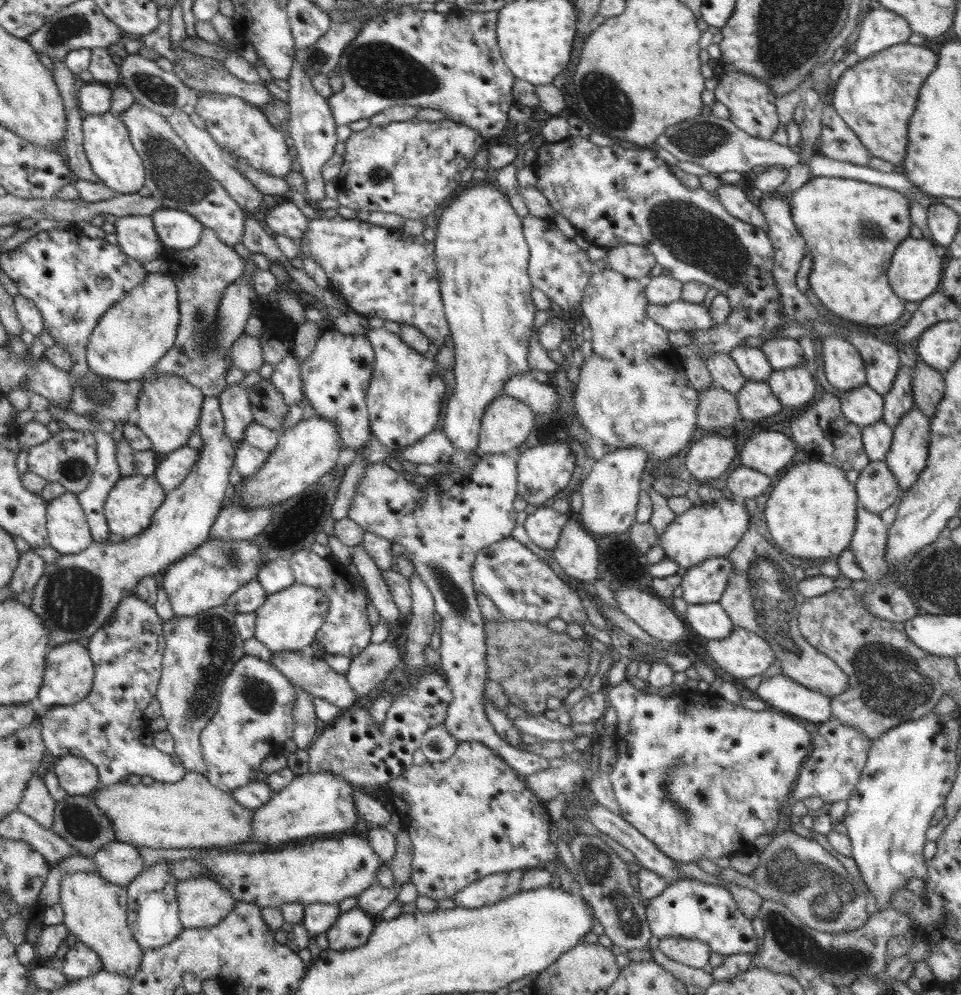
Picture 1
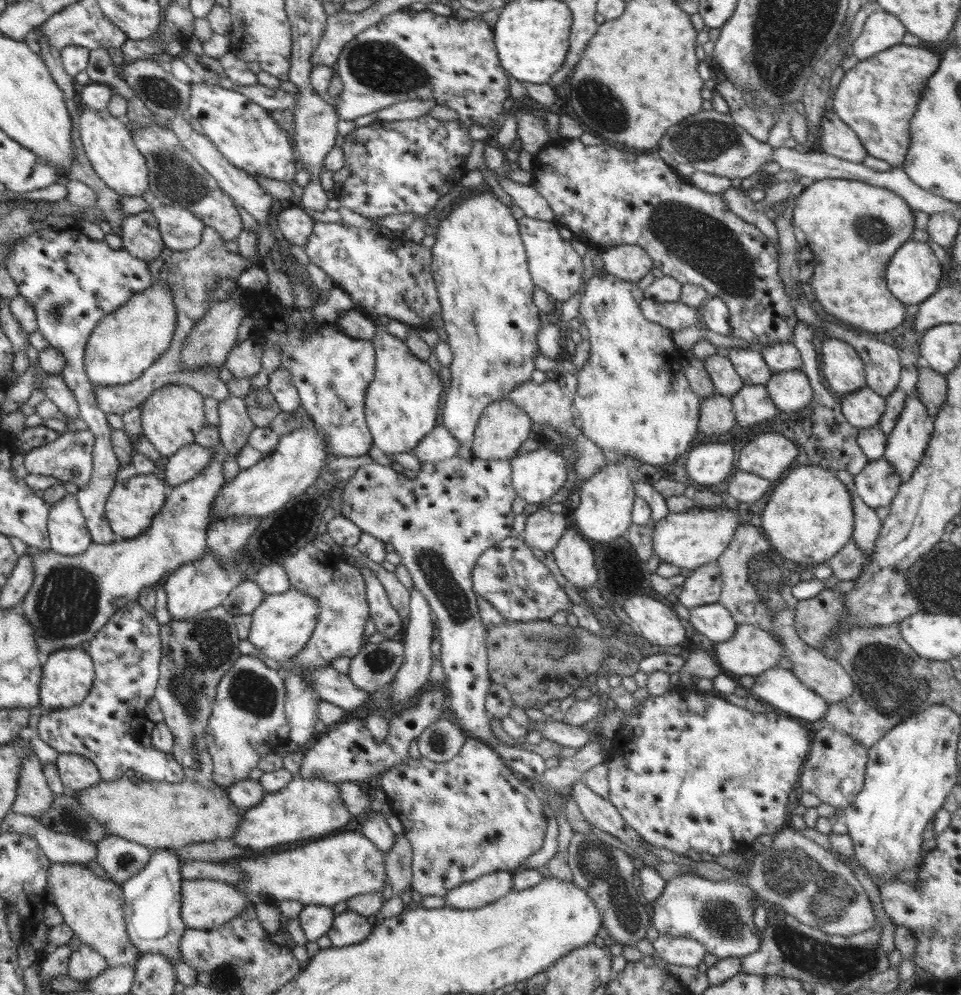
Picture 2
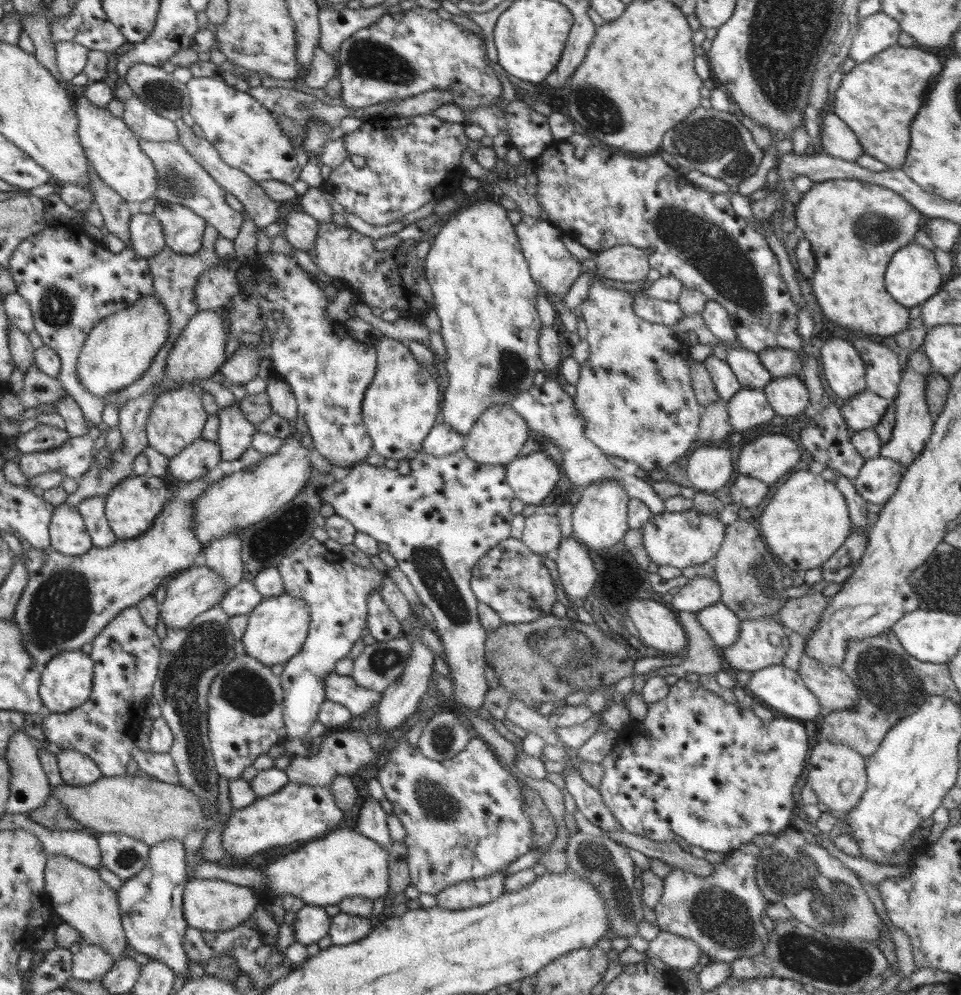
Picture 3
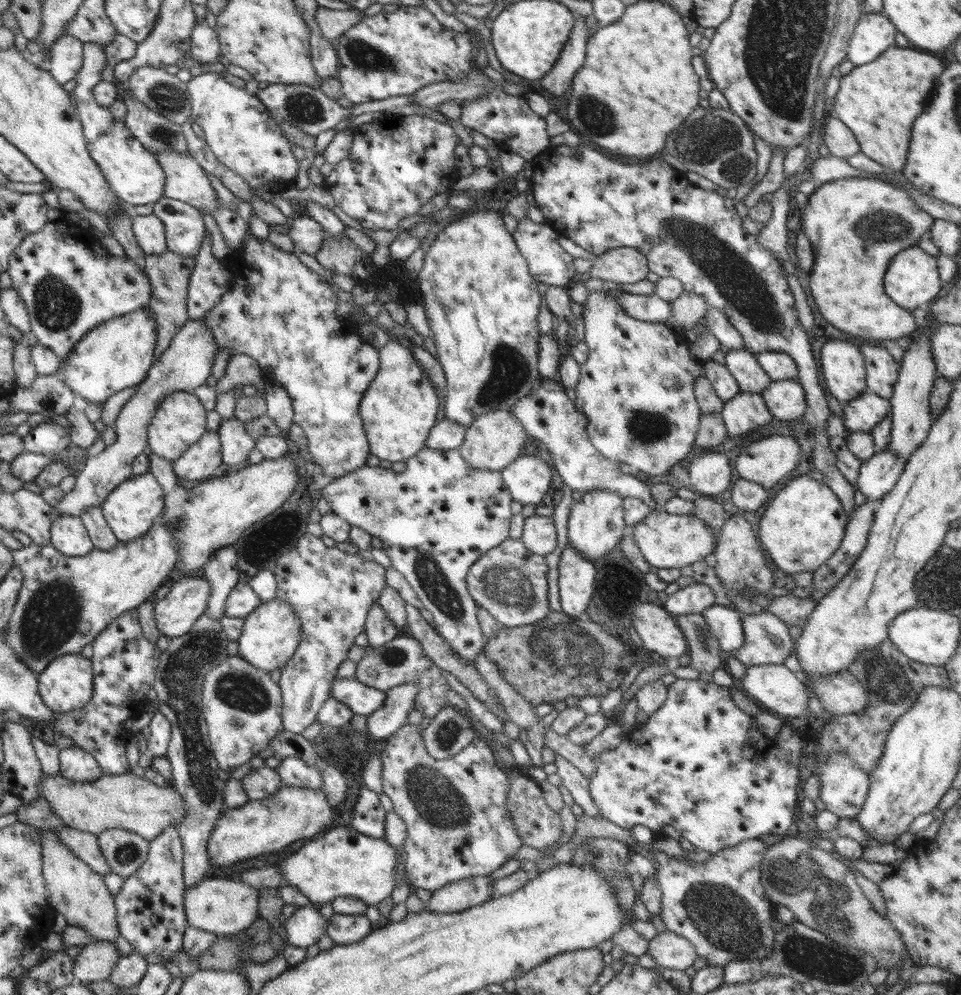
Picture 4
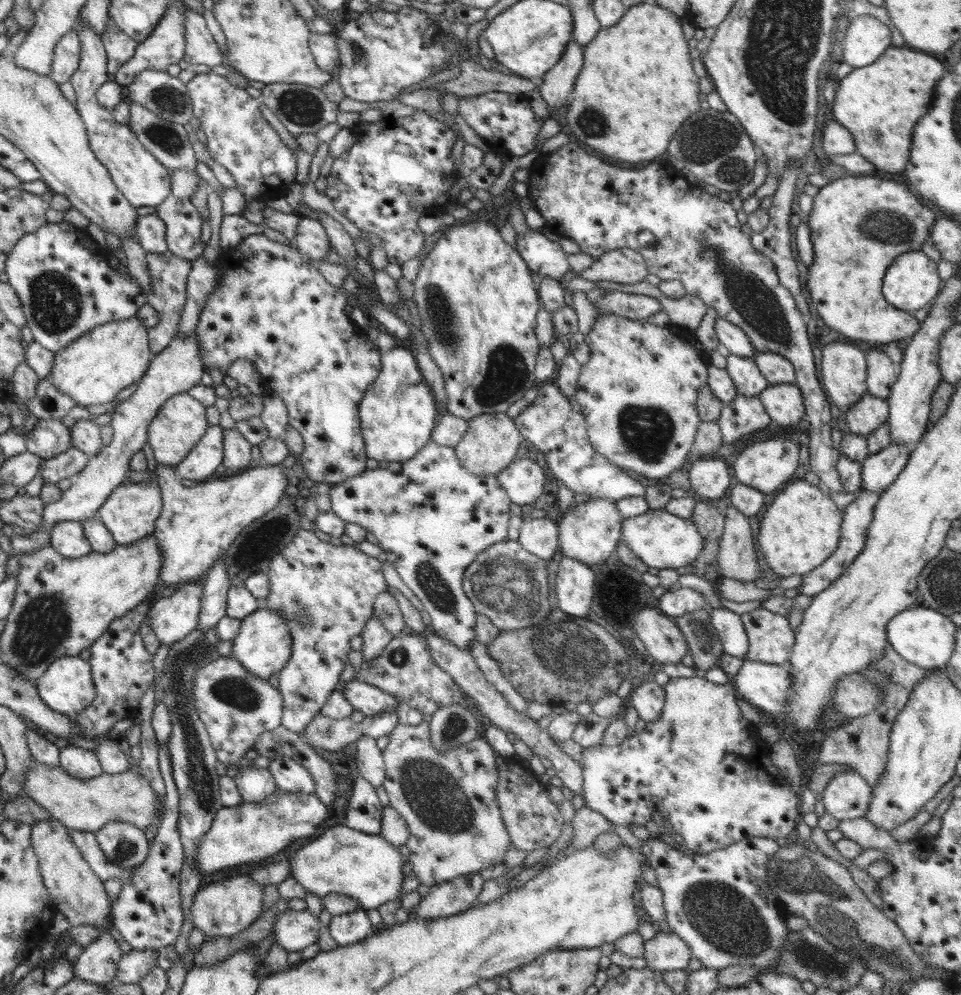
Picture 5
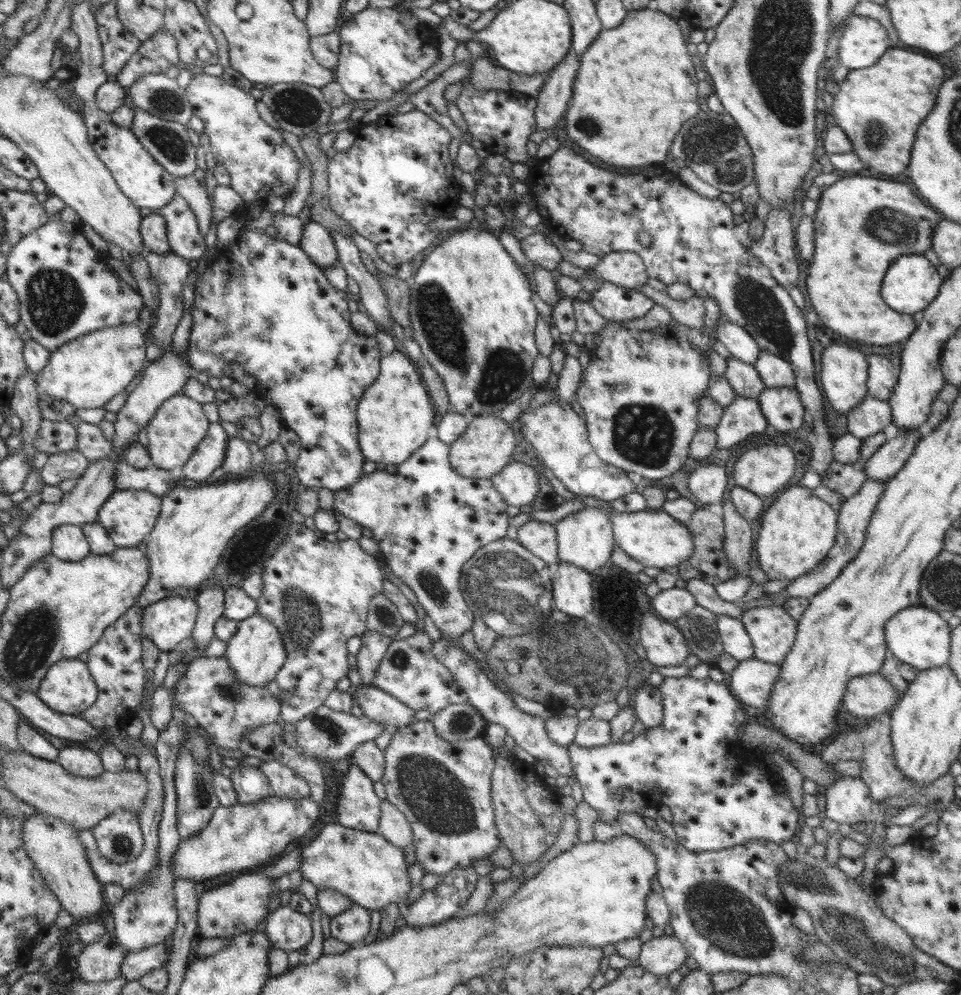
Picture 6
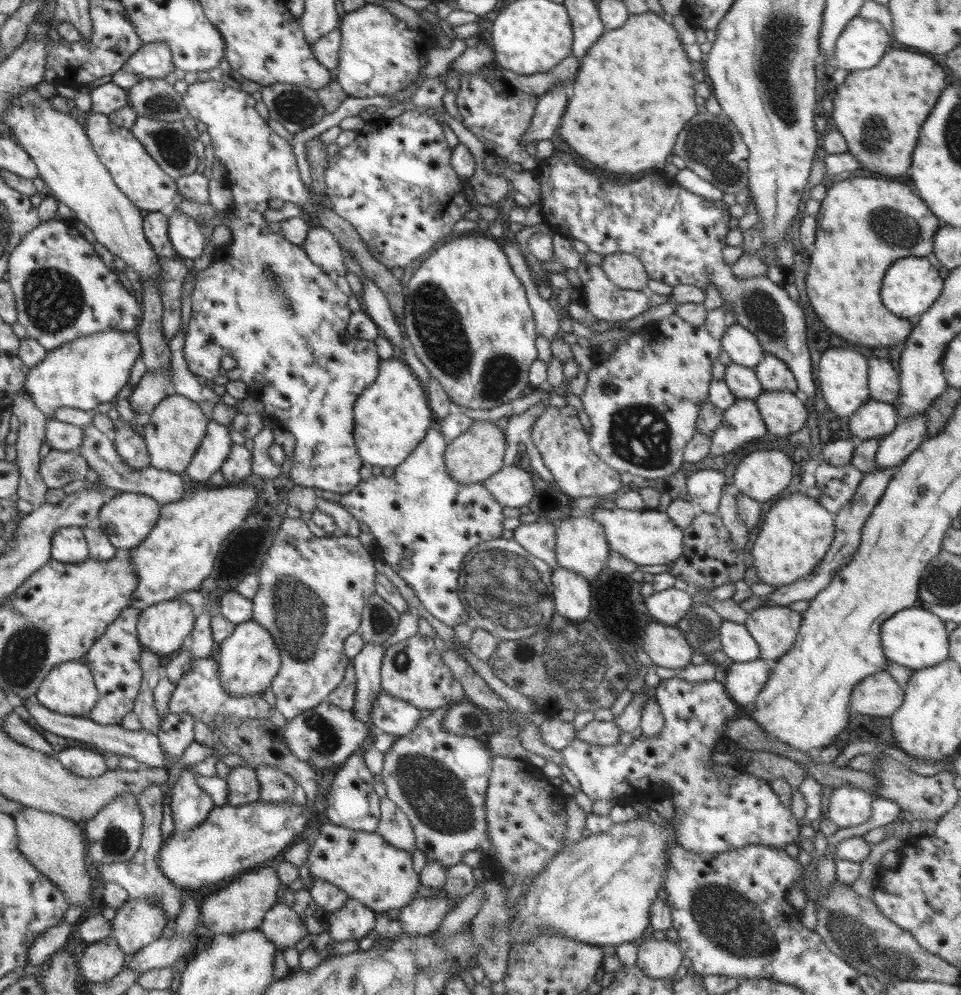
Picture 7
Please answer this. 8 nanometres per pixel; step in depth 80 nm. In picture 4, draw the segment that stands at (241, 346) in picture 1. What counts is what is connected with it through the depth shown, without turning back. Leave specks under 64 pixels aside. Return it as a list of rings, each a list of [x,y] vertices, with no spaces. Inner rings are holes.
[[[247,354],[234,355],[229,358],[224,376],[218,379],[216,392],[228,393],[251,384],[257,386],[262,393],[265,382],[259,364],[254,359]]]

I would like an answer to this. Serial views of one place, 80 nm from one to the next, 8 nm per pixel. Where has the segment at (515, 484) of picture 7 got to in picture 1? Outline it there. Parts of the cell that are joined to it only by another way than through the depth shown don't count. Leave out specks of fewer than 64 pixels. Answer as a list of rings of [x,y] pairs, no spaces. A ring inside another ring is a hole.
[[[566,442],[546,443],[528,448],[522,454],[515,454],[517,473],[517,495],[536,507],[548,505],[555,499],[556,493],[563,491],[572,475],[576,462],[569,444]]]

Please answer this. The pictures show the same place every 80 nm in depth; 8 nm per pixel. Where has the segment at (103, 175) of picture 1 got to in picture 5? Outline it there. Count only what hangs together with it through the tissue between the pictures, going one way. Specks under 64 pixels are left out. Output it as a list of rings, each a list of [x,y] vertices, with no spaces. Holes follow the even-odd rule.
[[[76,18],[75,31],[80,40],[80,60],[79,67],[69,81],[76,93],[76,111],[84,122],[90,148],[108,169],[116,188],[132,206],[157,207],[171,194],[171,171],[162,166],[156,157],[138,142],[128,125],[117,123],[111,112],[98,104],[96,89],[108,81],[107,52],[101,36],[94,33],[82,18]]]

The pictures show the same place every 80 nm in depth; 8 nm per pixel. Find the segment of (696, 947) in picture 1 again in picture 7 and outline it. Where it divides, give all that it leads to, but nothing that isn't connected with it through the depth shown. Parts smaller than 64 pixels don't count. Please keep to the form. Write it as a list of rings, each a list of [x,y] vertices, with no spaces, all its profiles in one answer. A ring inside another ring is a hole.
[[[659,934],[646,938],[637,947],[635,965],[652,978],[674,978],[683,972],[682,952],[674,941],[665,939]]]

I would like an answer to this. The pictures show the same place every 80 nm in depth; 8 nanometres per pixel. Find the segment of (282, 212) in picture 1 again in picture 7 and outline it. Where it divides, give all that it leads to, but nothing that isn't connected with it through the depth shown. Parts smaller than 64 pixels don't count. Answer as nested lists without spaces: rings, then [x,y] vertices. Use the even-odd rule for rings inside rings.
[[[311,223],[302,248],[314,264],[333,278],[348,274],[343,250],[334,239],[334,235],[324,227]]]

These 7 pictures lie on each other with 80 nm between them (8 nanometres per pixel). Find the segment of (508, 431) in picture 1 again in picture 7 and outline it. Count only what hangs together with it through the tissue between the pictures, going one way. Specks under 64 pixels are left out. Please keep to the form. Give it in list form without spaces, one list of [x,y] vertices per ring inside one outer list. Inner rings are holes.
[[[477,420],[460,437],[448,441],[444,453],[444,470],[450,478],[460,484],[480,483],[491,478],[504,467],[504,451],[506,451],[505,432],[498,427],[496,421]]]

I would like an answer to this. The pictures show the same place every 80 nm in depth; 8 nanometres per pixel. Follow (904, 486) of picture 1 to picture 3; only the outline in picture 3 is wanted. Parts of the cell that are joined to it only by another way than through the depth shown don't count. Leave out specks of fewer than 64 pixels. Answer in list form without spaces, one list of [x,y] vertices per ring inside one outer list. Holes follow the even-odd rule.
[[[921,348],[915,350],[907,362],[907,366],[902,370],[899,393],[895,398],[895,425],[888,442],[882,444],[880,448],[880,457],[890,458],[890,460],[900,463],[904,468],[910,467],[910,464],[916,456],[920,455],[922,449],[933,431],[933,421],[929,413],[926,402],[926,379],[934,372],[931,362]]]

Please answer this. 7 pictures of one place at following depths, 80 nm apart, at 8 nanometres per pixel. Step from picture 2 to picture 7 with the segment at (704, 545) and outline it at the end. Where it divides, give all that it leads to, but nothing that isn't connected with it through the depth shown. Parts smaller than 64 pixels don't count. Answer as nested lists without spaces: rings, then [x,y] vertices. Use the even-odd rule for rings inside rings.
[[[596,509],[587,513],[594,522],[598,522],[605,530],[605,537],[612,551],[618,552],[639,566],[670,565],[681,558],[683,545],[683,530],[663,512],[657,509],[644,510],[613,510]]]

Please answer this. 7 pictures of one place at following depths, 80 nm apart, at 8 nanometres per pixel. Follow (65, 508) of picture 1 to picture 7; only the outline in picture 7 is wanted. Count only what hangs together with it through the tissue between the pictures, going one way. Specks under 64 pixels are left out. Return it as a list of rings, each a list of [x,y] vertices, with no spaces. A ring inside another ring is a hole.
[[[80,527],[56,530],[50,546],[50,558],[58,562],[79,563],[90,557],[89,548]]]

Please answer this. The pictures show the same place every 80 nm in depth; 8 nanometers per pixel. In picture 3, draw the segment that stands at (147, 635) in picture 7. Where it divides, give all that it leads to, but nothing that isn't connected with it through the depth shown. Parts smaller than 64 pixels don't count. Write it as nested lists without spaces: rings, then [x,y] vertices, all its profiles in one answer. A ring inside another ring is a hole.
[[[199,560],[196,564],[181,570],[178,576],[174,576],[168,586],[166,586],[166,597],[159,605],[159,618],[168,629],[179,631],[185,629],[192,624],[199,614],[206,613],[207,610],[217,608],[217,602],[220,602],[224,597],[226,586],[220,580],[220,576],[216,576],[212,569]]]

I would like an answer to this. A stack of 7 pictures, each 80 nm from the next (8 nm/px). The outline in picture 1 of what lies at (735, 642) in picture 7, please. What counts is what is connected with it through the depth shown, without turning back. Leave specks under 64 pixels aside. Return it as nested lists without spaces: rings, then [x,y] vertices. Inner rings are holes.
[[[719,602],[687,605],[683,619],[700,636],[710,640],[720,640],[730,636],[735,627]]]

